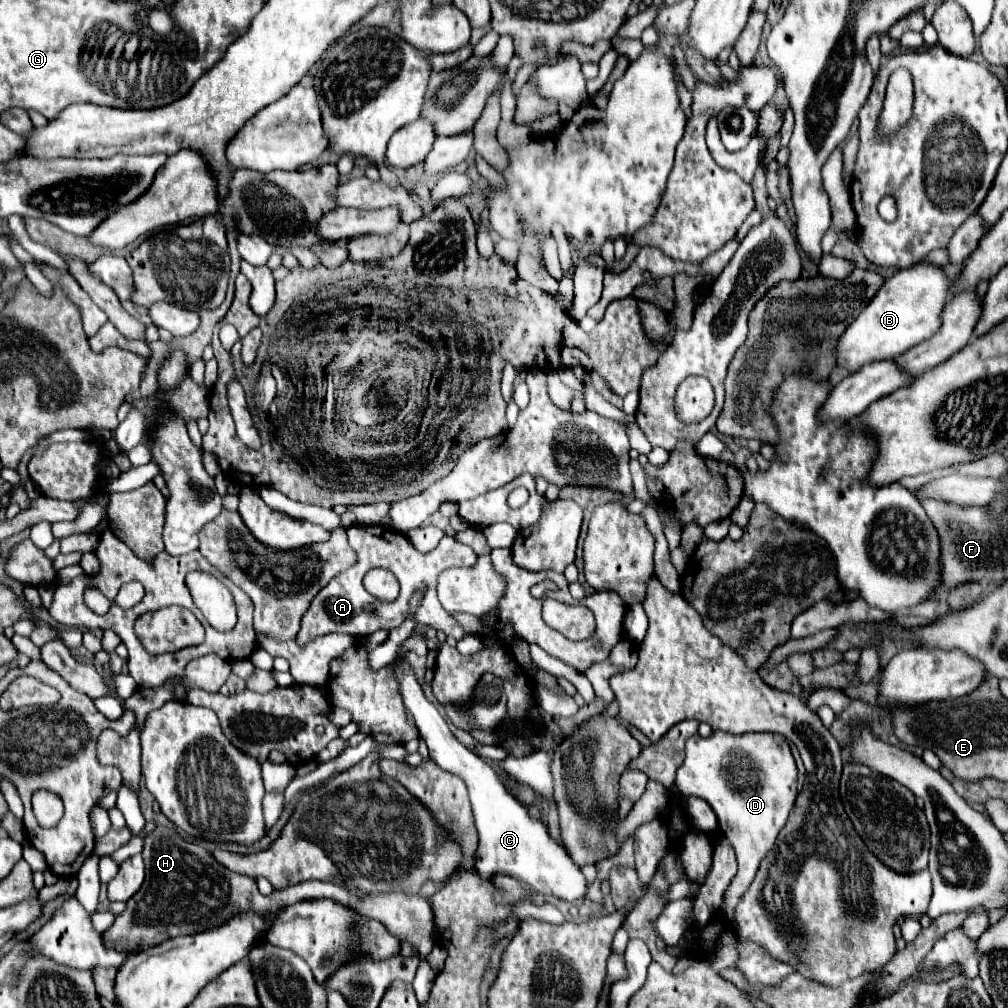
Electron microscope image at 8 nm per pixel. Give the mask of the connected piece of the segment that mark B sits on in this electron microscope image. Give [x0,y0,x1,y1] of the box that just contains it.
[835,263,949,373]

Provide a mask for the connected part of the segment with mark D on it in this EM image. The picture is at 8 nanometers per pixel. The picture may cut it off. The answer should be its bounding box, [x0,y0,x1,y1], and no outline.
[675,731,797,921]

